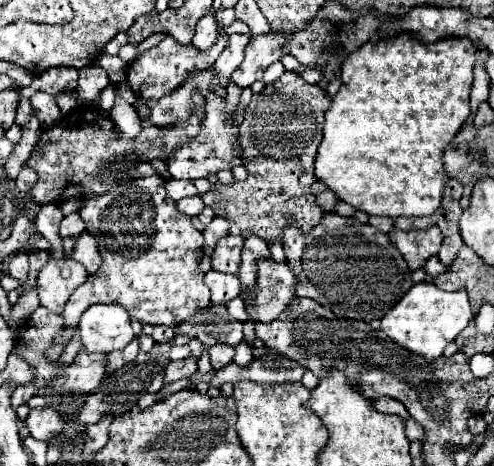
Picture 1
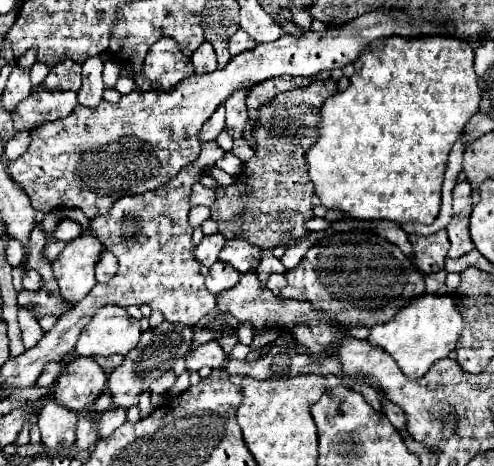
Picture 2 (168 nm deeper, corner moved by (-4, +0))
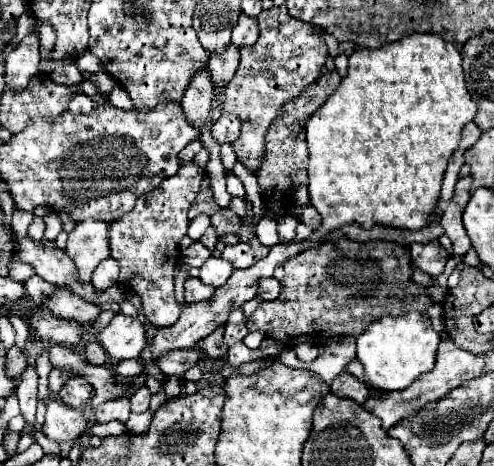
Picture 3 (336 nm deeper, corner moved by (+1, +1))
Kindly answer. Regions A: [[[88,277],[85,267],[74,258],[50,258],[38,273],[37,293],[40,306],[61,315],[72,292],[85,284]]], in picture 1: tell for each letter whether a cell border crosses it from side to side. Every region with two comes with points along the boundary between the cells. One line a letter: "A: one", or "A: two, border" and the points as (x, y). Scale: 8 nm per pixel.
A: one

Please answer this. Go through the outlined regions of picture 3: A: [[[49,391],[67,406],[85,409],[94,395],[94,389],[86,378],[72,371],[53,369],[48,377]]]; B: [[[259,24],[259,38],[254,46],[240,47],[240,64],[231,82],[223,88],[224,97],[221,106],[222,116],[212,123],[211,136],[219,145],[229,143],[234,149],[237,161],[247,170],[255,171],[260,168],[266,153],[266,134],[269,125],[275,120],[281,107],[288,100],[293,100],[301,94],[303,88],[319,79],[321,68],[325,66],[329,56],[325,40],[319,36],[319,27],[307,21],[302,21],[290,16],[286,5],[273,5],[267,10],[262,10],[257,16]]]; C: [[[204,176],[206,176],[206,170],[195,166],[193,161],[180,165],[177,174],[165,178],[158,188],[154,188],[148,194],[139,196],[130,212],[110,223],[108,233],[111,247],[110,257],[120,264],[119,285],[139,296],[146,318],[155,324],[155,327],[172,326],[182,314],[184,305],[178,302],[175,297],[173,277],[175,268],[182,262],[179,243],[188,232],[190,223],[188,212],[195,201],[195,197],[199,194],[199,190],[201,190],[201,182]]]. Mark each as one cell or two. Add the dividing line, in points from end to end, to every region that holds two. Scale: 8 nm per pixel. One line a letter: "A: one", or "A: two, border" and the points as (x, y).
A: two, border (80, 376), (72, 376), (58, 390), (57, 394)
B: two, border (222, 115), (234, 113), (240, 122), (239, 135), (232, 144)
C: one

